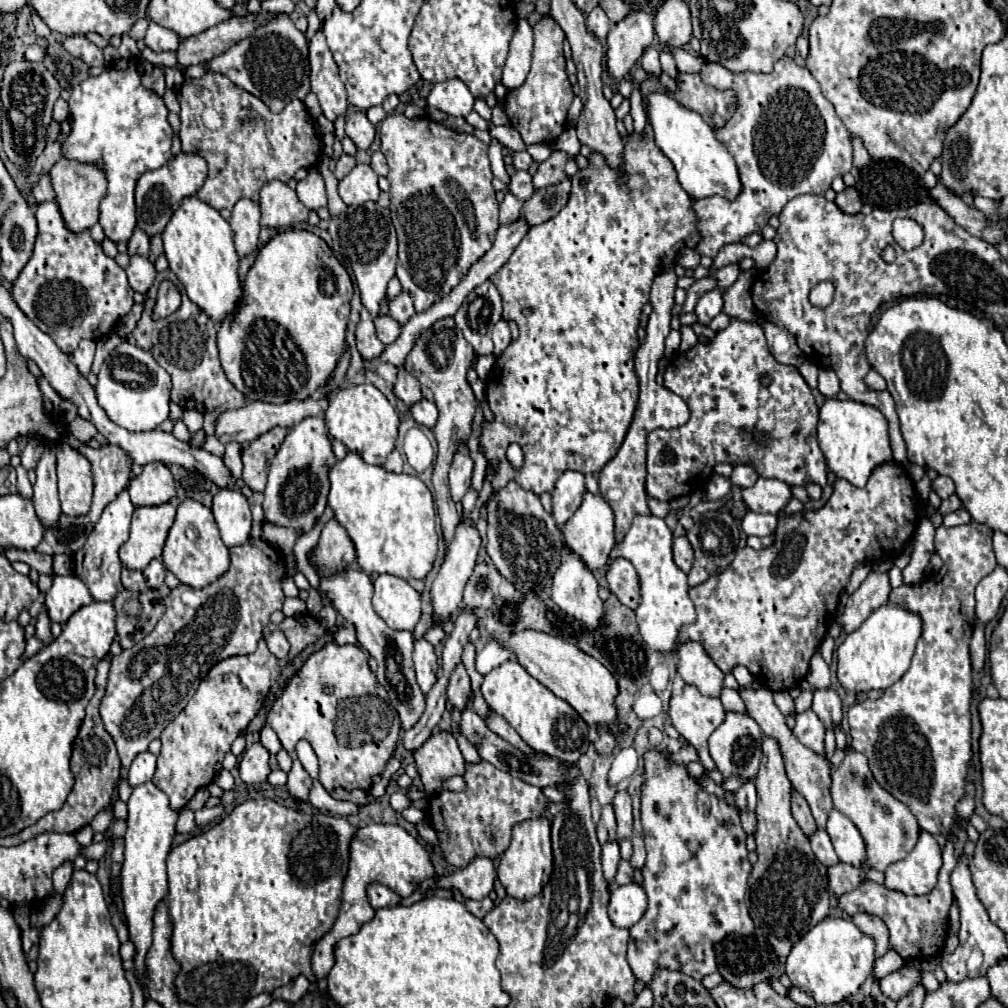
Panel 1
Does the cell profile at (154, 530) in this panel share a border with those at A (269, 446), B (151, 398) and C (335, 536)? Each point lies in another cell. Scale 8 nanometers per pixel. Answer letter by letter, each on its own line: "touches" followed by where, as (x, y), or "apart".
A: apart
B: apart
C: apart

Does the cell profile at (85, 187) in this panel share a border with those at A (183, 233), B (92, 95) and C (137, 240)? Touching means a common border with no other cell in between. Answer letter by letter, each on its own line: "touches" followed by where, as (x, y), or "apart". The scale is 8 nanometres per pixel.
A: apart
B: touches (103, 173)
C: apart

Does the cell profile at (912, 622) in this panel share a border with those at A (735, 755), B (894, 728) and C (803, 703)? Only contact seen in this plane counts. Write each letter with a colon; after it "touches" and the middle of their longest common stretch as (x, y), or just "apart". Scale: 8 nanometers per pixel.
A: apart
B: touches (915, 642)
C: apart

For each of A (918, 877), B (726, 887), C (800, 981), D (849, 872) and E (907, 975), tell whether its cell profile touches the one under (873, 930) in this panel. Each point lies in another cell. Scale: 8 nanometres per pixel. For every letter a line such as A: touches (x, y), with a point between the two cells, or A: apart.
A: apart
B: apart
C: touches (866, 934)
D: apart
E: apart

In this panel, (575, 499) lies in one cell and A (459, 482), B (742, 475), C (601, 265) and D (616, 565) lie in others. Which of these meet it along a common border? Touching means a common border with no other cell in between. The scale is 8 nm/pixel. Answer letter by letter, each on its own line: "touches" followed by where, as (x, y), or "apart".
A: apart
B: apart
C: touches (566, 471)
D: apart

